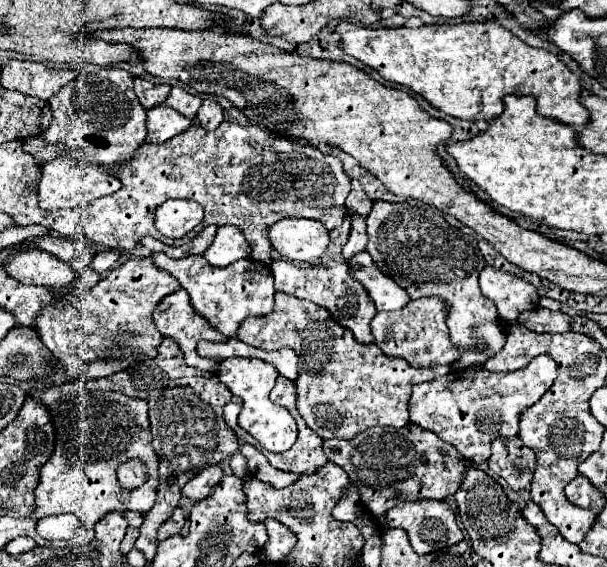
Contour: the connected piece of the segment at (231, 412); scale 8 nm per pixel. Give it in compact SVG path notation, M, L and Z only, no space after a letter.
M233 397L233 399L225 405L225 411L223 411L225 421L227 421L227 425L231 425L231 429L241 429L239 423L237 423L239 411L241 411L241 401L239 401L239 397Z

